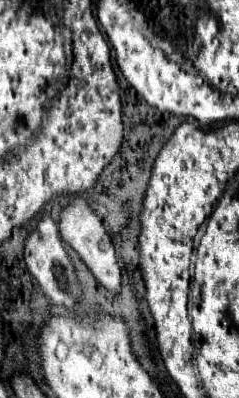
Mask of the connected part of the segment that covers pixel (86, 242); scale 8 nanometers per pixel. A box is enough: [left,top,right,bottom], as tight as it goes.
[59,196,121,294]

